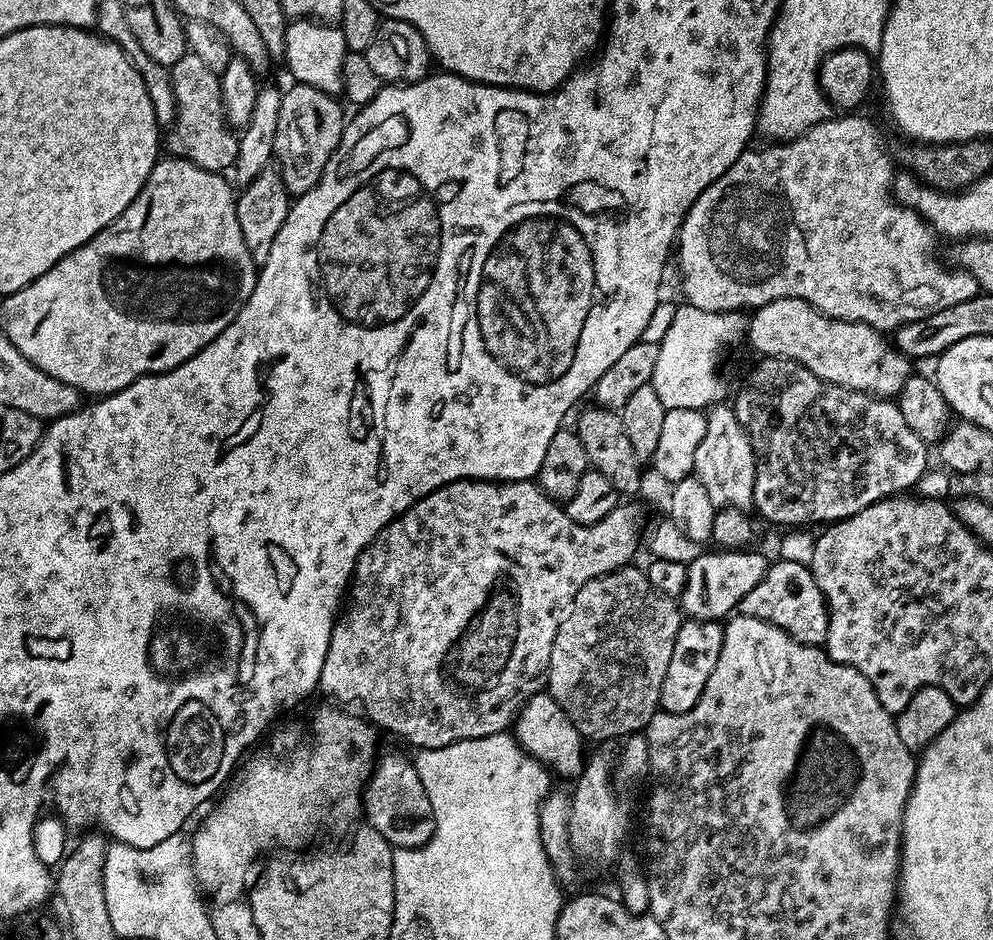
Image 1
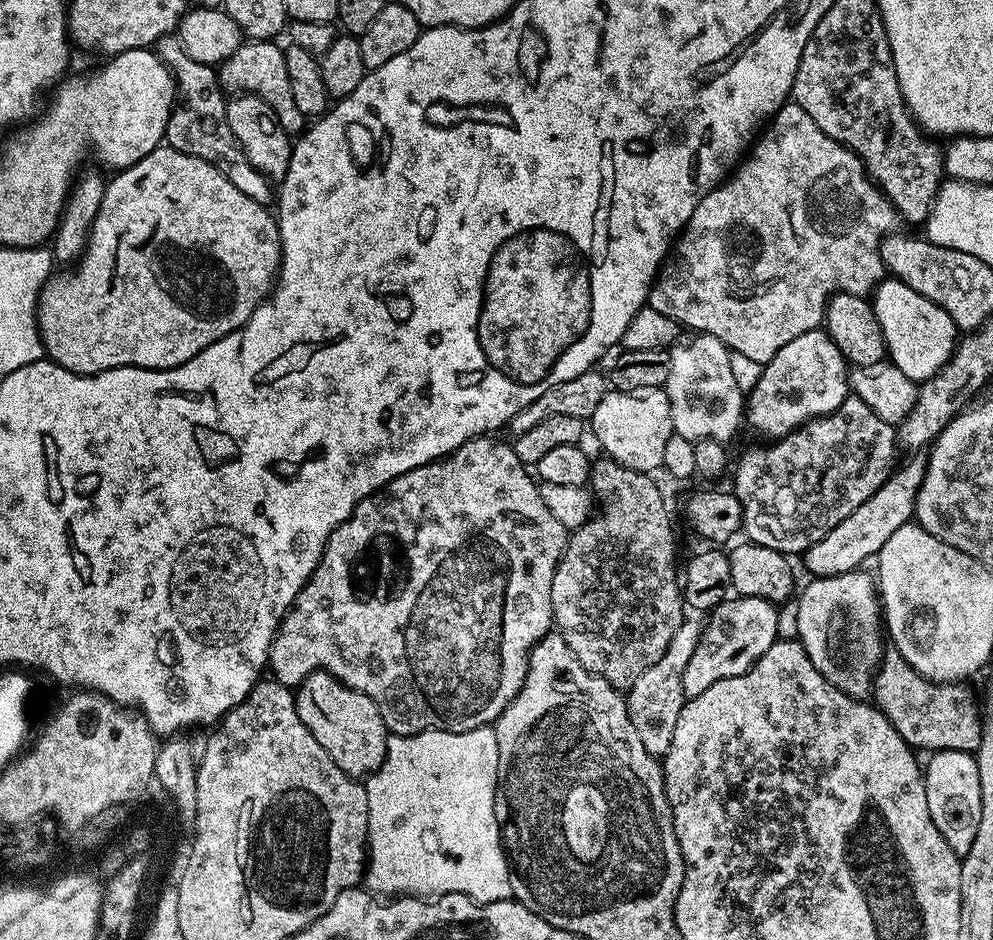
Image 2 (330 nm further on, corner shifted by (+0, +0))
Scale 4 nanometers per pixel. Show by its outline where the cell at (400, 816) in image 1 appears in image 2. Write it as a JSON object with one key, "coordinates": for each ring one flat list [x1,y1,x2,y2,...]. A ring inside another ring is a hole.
{"coordinates":[[323,670,310,674,295,689,294,695,298,718,306,722,310,734,318,738,318,746,334,758,347,776,368,778,380,769,386,758,390,733,384,725,380,707,373,700]]}

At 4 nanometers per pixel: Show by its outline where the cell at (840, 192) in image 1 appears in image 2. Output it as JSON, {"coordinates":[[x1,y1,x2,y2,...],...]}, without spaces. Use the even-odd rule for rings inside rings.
{"coordinates":[[789,102,777,110,770,123,751,145,750,151,739,161,735,171,708,192,702,202,698,202,694,214,690,214,688,225,676,237,664,263,660,265,660,271,652,281,647,307,658,310,658,314,664,314,685,329,692,328,688,330,693,333,718,338,729,350,746,354,746,358,763,366,770,362,770,358,774,358,774,354,778,354,778,350,782,350,782,346,786,346,786,342,794,342,798,334,806,334,823,325,824,311,833,294,845,292,867,297,885,279,886,269,880,257,880,241,897,231,896,224,898,225,898,217,895,208,876,187,859,156,851,152,845,144,839,144,834,138,822,134,814,118,810,118,810,114,802,110,802,106]]}

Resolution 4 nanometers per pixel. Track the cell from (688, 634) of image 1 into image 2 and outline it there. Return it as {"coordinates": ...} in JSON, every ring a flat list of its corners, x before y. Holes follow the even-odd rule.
{"coordinates":[[749,596,727,598,713,608,707,617,708,624,706,620,703,625,698,646,694,646,690,662,686,662,686,674,682,674,685,697,702,694,702,690,710,690,714,682,722,682,722,678,734,678,750,670,750,666,754,666,754,662,758,662,758,658,762,658,778,638,779,632,776,631,780,628,780,616,776,612,779,612,777,605,769,600]]}

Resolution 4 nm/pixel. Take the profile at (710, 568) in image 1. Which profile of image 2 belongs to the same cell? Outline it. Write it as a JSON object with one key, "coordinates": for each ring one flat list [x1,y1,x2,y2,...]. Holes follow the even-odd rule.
{"coordinates":[[912,454,908,462,893,471,888,477,888,481,875,492,854,514,842,518,826,538,814,542,802,553,802,560,806,567,812,571,813,577,837,576,847,572,855,572,868,559,879,557,882,546,886,546,886,541,890,539,890,534,898,530,898,526,909,523,913,519,916,510,916,495,922,486,922,478,926,474,928,465,927,455]]}

